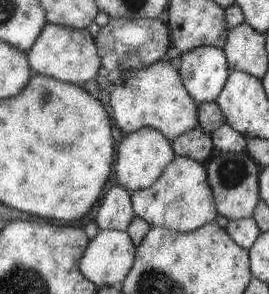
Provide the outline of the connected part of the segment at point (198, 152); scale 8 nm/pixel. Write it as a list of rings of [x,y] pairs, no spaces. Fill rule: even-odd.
[[[200,126],[174,139],[172,146],[175,149],[176,156],[202,161],[203,164],[210,159],[212,149],[215,147],[212,145],[210,135]]]

